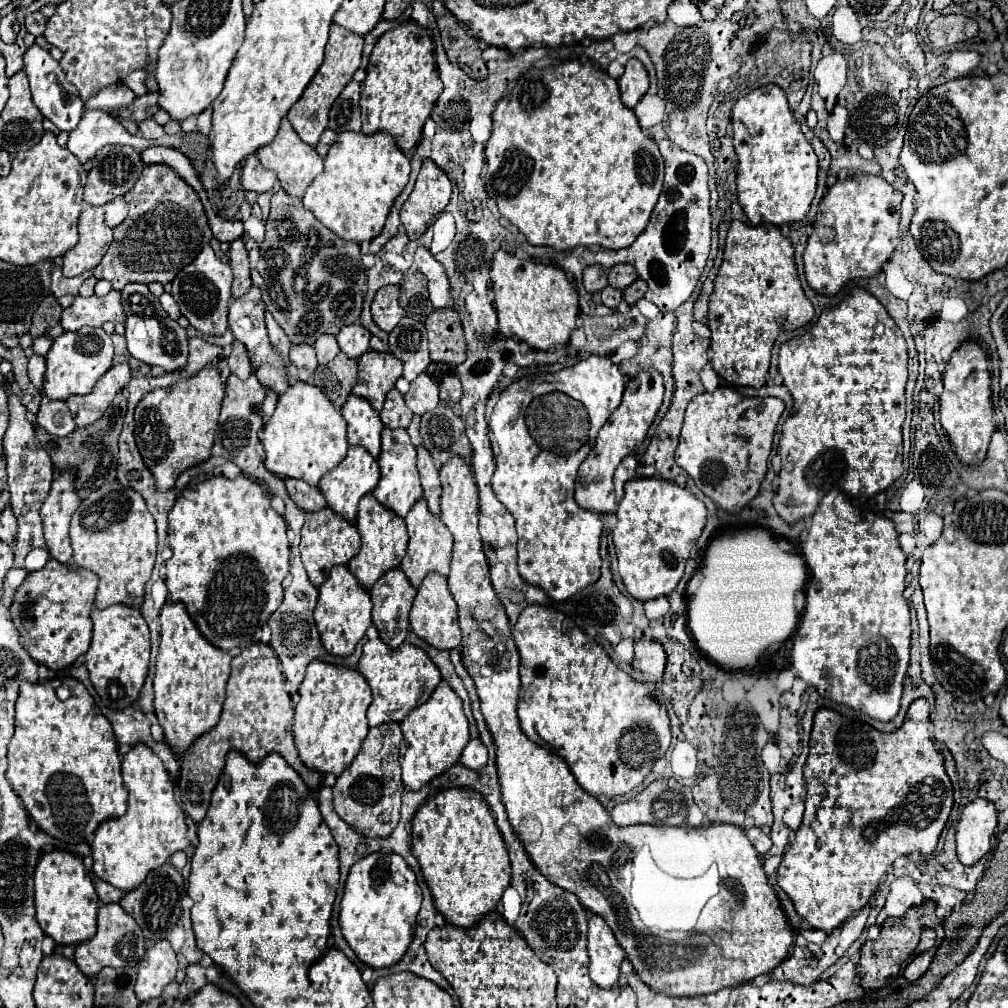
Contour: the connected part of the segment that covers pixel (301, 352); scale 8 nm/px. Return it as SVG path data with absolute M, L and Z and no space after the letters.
M301 343L301 345L293 345L289 351L289 359L291 363L297 367L299 371L299 379L301 381L309 381L315 367L317 367L317 359L315 359L315 349L309 343Z

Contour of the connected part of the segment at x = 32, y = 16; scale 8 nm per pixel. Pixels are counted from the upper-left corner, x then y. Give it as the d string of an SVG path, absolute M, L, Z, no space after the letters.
M29 13L29 15L23 19L25 29L27 29L29 33L33 33L35 37L37 37L37 35L43 35L45 21L47 21L47 17L43 17L43 15L39 15L39 13Z

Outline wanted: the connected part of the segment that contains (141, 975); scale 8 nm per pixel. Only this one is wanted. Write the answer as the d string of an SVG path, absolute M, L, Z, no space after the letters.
M161 939L149 947L137 965L135 991L139 1001L159 999L163 987L175 979L175 971L177 957L167 939Z

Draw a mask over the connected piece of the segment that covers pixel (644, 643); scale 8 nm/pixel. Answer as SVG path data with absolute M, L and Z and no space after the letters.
M641 637L635 643L633 667L639 669L645 675L645 679L651 679L651 681L655 681L655 685L661 685L663 673L665 673L665 663L667 663L667 659L665 659L665 651L663 651L661 643L647 639L647 637Z

